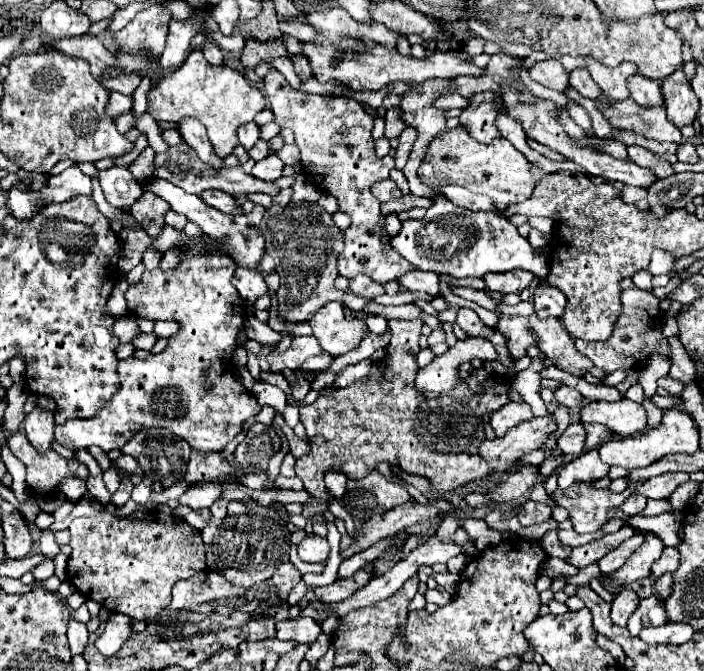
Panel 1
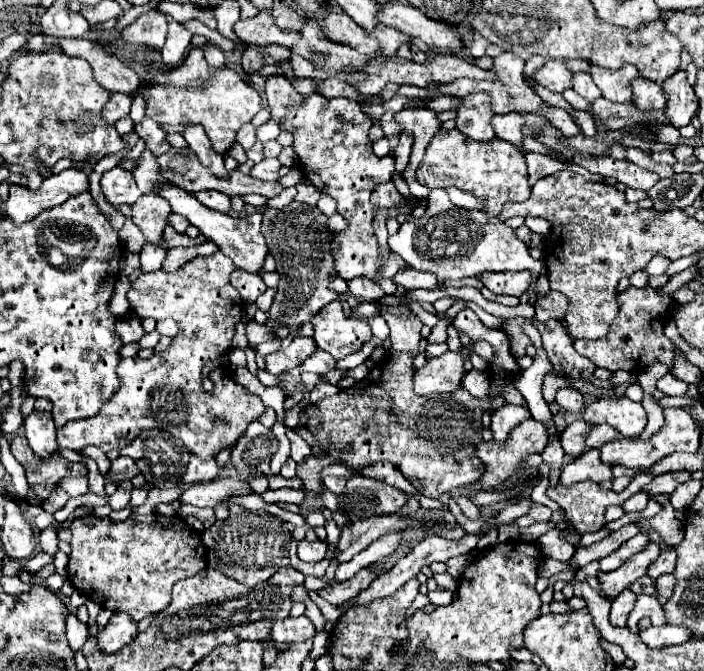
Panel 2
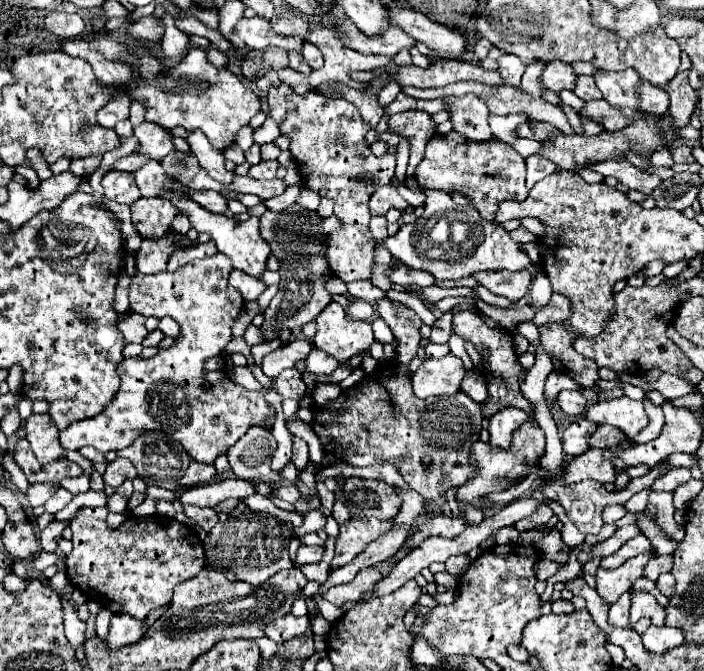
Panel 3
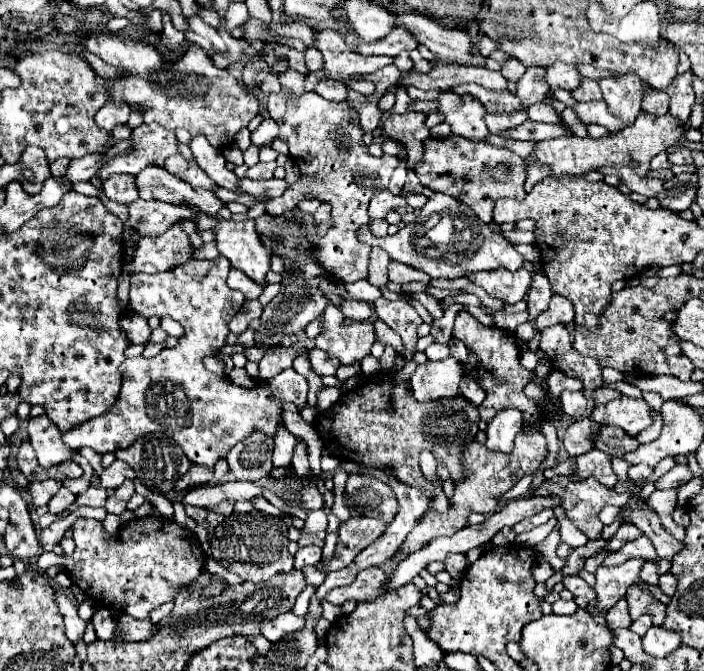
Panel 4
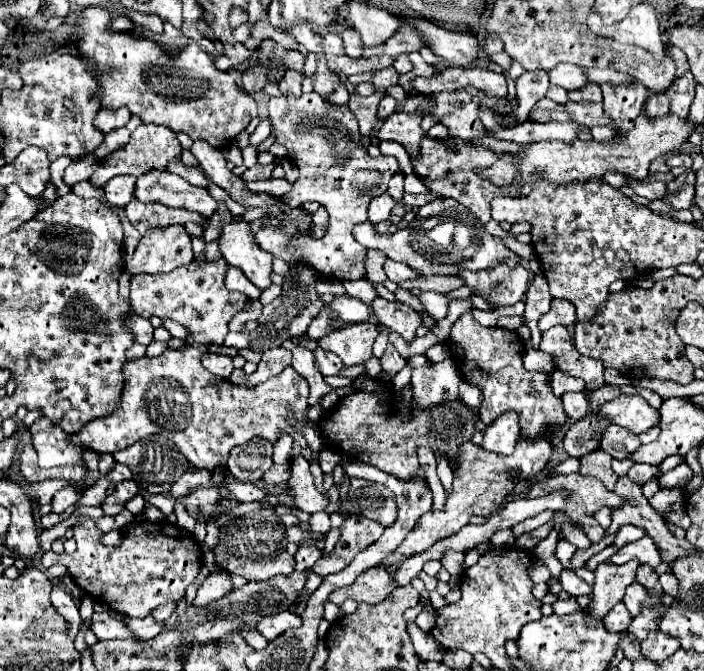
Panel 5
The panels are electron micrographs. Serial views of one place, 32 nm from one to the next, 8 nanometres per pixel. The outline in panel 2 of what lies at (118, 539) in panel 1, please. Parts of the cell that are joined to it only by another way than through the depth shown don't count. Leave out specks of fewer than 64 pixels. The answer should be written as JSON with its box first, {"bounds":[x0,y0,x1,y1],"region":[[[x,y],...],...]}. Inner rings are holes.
{"bounds":[68,514,206,622],"region":[[[132,514],[128,520],[120,524],[112,524],[108,518],[94,518],[94,516],[82,516],[72,520],[72,552],[68,556],[68,580],[74,588],[78,588],[82,594],[98,602],[102,608],[108,608],[112,612],[126,612],[136,622],[162,612],[170,604],[170,592],[172,586],[178,580],[190,578],[206,568],[206,550],[196,530],[188,528],[178,516],[162,516],[162,514],[150,514],[150,516],[138,516]]]}

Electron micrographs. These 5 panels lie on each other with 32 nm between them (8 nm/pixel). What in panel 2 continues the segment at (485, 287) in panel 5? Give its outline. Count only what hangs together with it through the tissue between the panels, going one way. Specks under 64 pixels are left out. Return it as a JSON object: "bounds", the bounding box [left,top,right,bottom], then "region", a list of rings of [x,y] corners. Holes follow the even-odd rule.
{"bounds":[478,270,532,298],"region":[[[528,270],[522,272],[484,272],[484,276],[478,276],[482,284],[492,290],[494,294],[506,294],[520,298],[532,284],[532,274]]]}

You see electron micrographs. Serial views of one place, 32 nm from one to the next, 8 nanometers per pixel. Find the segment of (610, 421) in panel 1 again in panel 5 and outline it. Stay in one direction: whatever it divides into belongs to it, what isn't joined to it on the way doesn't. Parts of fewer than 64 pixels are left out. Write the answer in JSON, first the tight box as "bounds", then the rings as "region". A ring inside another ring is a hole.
{"bounds":[600,394,660,434],"region":[[[622,394],[600,408],[600,416],[614,424],[628,428],[634,434],[642,434],[660,422],[660,414],[638,394]]]}

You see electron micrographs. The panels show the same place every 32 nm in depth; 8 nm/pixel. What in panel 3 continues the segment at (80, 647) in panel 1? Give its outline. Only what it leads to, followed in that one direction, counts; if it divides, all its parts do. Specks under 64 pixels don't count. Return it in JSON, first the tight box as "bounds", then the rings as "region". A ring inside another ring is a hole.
{"bounds":[60,600,86,648],"region":[[[60,600],[62,610],[64,610],[64,626],[66,626],[66,638],[74,648],[84,644],[84,632],[86,632],[86,622],[82,622],[76,614],[76,606],[70,600]]]}

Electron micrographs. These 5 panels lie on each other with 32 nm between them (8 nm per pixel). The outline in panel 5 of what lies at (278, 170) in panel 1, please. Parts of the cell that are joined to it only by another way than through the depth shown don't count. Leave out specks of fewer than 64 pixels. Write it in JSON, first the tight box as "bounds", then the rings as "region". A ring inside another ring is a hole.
{"bounds":[242,164,274,180],"region":[[[256,164],[256,166],[252,166],[252,168],[248,168],[244,174],[242,174],[242,180],[268,180],[270,178],[270,174],[272,174],[272,170],[274,170],[274,164],[266,164],[266,166],[260,166],[260,164]]]}

